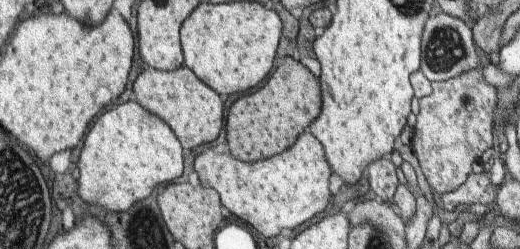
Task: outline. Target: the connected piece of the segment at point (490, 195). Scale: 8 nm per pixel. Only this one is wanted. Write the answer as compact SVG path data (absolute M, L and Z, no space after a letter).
M471 172L467 181L459 189L441 195L441 200L447 209L459 208L460 205L470 206L473 203L483 203L483 205L494 207L497 190L498 185L492 183L489 173Z

